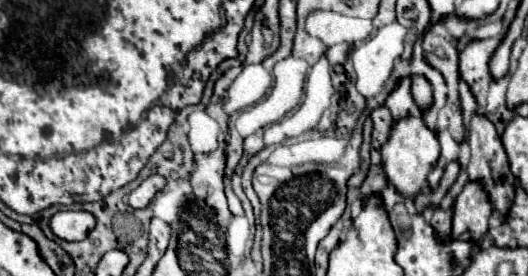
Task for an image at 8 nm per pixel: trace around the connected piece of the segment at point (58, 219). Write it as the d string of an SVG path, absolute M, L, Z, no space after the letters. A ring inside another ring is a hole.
M64 210L64 212L56 212L52 216L52 222L50 222L52 232L58 238L70 240L70 242L84 240L84 236L88 236L88 232L94 226L96 226L96 218L90 212L84 212L84 210Z

